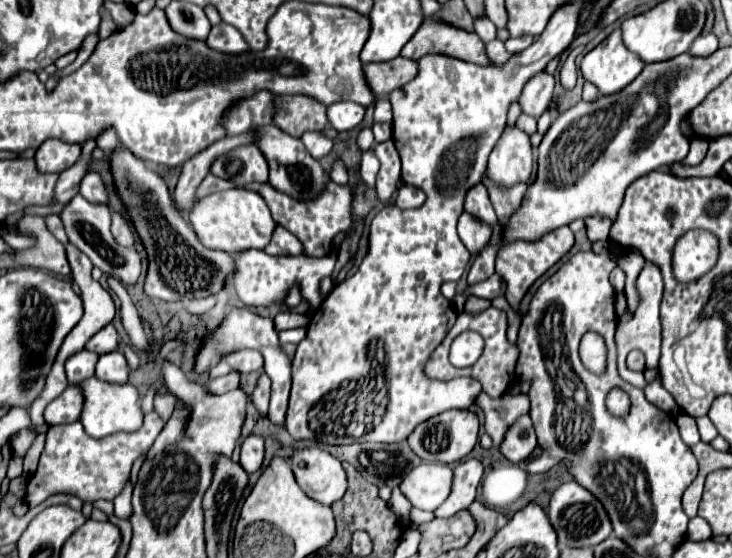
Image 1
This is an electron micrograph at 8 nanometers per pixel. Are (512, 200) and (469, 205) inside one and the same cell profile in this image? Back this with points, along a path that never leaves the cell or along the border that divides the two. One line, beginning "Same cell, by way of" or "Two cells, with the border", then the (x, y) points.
Two cells, with the border (482, 183), (484, 183), (487, 186), (490, 202), (494, 207), (497, 219), (499, 221)

